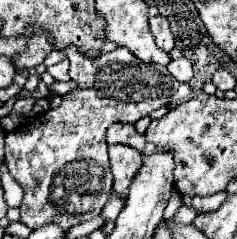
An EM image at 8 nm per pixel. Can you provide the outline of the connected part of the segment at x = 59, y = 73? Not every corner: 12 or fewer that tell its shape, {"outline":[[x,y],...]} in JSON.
{"outline":[[69,61],[48,67],[48,73],[56,81],[68,82]]}

